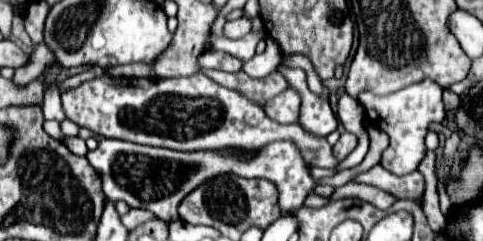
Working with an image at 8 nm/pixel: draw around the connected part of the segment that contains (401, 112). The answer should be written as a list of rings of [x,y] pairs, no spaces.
[[[427,78],[413,83],[405,89],[399,89],[395,93],[389,93],[385,97],[379,97],[373,93],[359,95],[359,101],[365,107],[367,119],[389,135],[389,147],[383,151],[379,165],[383,165],[387,171],[391,171],[395,175],[407,175],[417,169],[417,165],[423,161],[425,151],[427,151],[425,149],[427,125],[431,121],[443,121],[443,117],[445,117],[441,93],[443,93],[443,89],[435,81]]]

